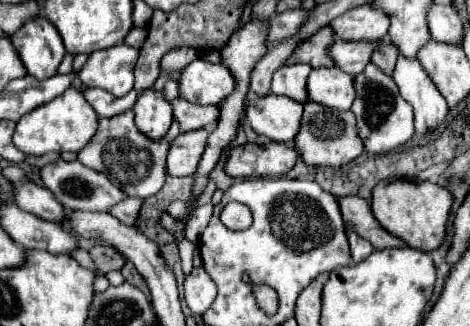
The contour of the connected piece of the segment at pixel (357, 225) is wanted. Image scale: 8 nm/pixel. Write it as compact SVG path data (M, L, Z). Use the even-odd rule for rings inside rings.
M360 196L338 198L338 206L340 206L342 218L344 218L346 230L348 232L356 232L364 240L372 242L372 246L376 250L404 246L404 242L400 238L396 238L396 236L388 234L386 230L382 230L382 226L372 216L370 204L364 198L360 198Z

